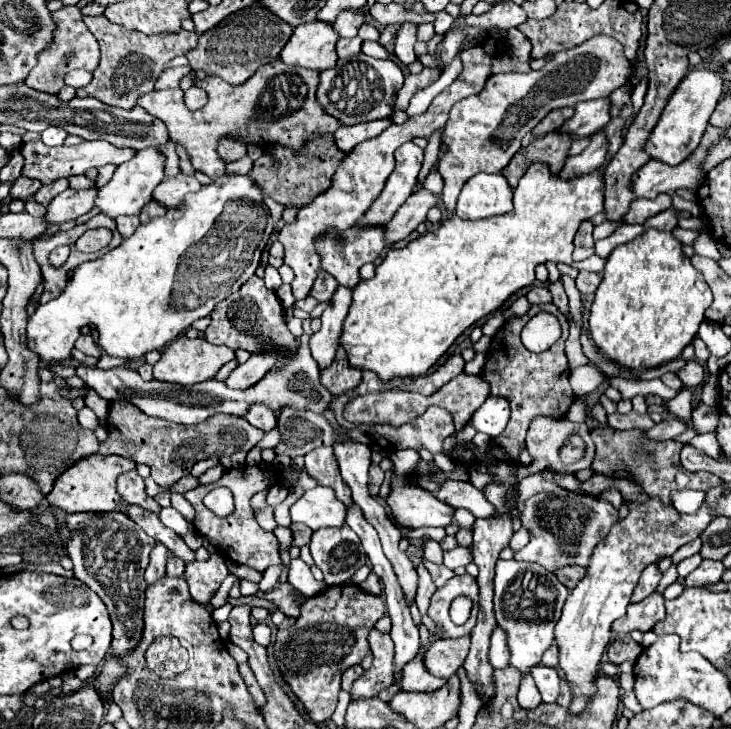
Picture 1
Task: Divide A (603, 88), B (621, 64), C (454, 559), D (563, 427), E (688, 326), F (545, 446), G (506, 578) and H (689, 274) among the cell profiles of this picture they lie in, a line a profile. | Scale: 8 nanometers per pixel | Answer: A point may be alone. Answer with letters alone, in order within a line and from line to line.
A B
C
D F
E H
G

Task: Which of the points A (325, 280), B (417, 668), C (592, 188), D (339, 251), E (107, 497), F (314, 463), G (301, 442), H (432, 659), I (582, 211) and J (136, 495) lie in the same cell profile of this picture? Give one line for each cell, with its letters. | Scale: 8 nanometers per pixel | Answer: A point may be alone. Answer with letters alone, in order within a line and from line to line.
A
B
C I
D
E
F
G
H
J

